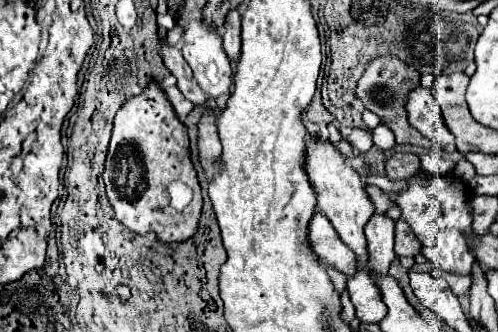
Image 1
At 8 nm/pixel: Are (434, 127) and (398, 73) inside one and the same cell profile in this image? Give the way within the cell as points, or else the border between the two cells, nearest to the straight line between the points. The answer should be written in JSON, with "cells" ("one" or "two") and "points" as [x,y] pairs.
{"cells":"two","points":[[420,85],[415,87],[410,92],[410,95],[407,95],[405,107],[408,120],[421,135],[430,139],[434,144]]}

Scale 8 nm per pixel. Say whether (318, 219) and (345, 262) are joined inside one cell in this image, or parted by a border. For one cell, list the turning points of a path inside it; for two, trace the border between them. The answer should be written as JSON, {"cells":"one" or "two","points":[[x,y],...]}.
{"cells":"one","points":[[324,243]]}

